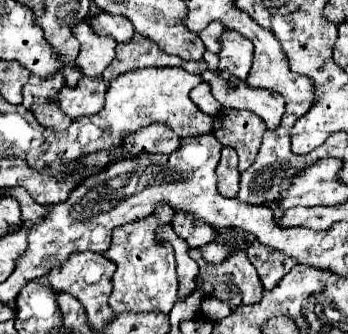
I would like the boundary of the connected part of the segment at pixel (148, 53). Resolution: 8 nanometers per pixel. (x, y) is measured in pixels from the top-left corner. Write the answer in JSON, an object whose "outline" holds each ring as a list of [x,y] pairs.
{"outline":[[[135,32],[129,42],[117,44],[117,56],[105,68],[103,80],[113,82],[119,74],[141,66],[185,66],[185,70],[189,70],[191,74],[203,74],[209,68],[203,60],[197,60],[191,66],[191,62],[185,62],[177,56],[169,56],[157,44],[153,44],[153,40],[147,40],[145,36]]]}

